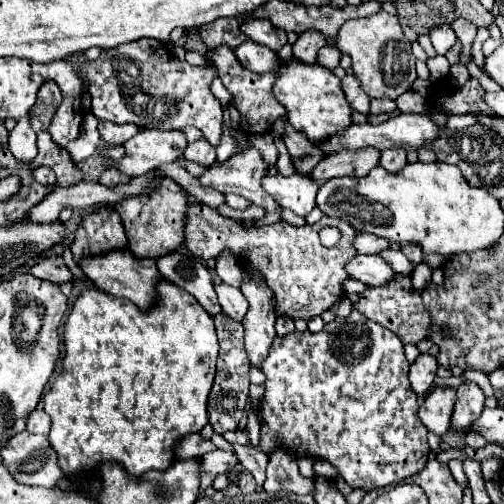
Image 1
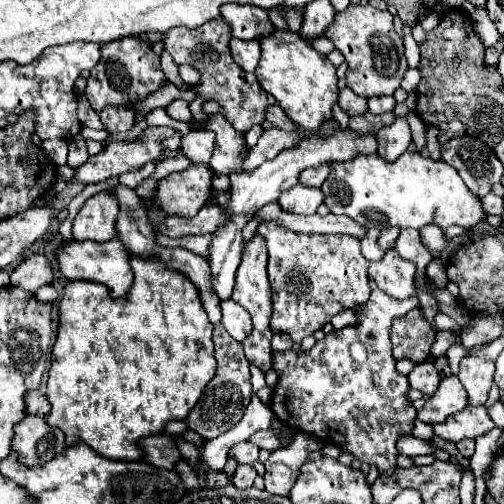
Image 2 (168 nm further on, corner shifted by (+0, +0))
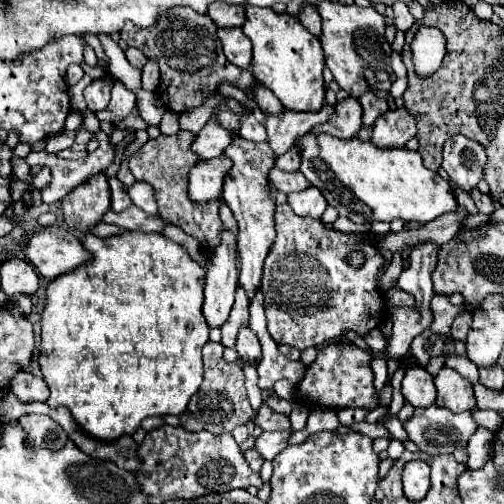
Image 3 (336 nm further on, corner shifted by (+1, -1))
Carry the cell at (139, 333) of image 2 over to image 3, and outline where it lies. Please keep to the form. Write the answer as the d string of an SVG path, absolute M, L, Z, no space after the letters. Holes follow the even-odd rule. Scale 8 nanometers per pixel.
M124 232L110 238L100 238L94 234L86 234L82 240L84 248L94 256L90 264L76 268L72 272L66 272L50 282L46 290L46 306L42 312L42 354L40 354L40 370L44 374L44 380L50 388L50 398L46 404L50 408L64 406L70 410L72 418L76 420L78 428L100 442L116 442L124 434L132 434L136 428L140 428L142 420L148 416L180 416L188 408L188 400L192 394L200 388L204 380L204 364L202 364L202 348L208 342L210 326L204 322L202 314L202 300L204 300L204 264L194 262L176 242L164 238L162 234L144 234L144 232Z

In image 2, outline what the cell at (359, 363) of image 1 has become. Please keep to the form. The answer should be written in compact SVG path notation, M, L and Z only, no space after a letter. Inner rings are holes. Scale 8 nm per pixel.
M375 289L371 291L369 301L357 313L357 327L345 327L327 335L323 341L317 341L311 351L275 353L273 369L279 373L279 383L271 397L271 411L275 413L275 417L279 417L291 429L301 429L325 443L341 445L347 453L353 453L355 459L365 461L369 465L377 465L379 473L391 475L397 465L395 459L399 455L395 443L403 433L411 433L417 411L405 399L405 393L409 389L407 377L397 375L395 371L389 329L393 317L405 315L417 305L417 299L389 299L389 295L385 295L381 289Z

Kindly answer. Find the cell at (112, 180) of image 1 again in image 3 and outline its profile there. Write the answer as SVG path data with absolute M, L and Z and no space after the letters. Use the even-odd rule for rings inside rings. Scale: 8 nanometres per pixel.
M226 156L200 160L200 164L188 172L188 198L192 202L208 202L220 198L222 182L230 166L232 162Z

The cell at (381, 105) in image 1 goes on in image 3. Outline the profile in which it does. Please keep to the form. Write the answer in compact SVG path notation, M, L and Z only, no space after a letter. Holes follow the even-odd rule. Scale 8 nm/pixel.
M372 92L360 96L360 104L364 108L364 124L374 124L374 120L388 110L388 102L384 98L374 96Z

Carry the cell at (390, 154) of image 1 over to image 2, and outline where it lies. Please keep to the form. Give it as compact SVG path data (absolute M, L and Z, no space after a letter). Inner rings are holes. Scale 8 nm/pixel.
M397 117L391 125L377 131L377 153L385 161L395 161L401 153L407 151L411 143L411 129L405 117Z

